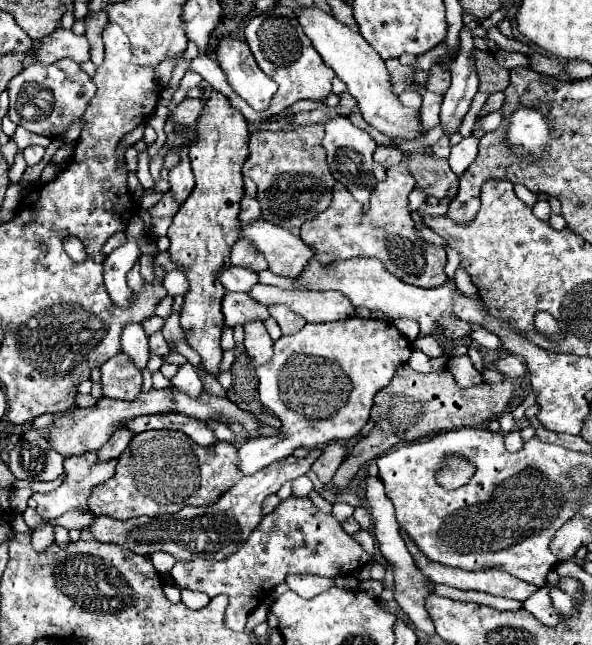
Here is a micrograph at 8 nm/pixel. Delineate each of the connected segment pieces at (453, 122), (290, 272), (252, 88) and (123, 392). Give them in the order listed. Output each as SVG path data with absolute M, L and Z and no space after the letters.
M468 24L462 28L460 32L460 50L458 56L454 58L454 62L450 64L450 72L452 72L452 86L448 88L448 92L444 94L444 102L442 102L442 112L440 112L440 124L446 130L446 134L456 134L470 104L474 94L478 92L478 76L476 76L476 68L474 68L474 44L472 44L472 34L470 30L476 24Z
M258 218L250 226L240 228L240 236L254 242L254 246L266 256L270 272L286 278L298 278L314 252L292 232Z
M228 36L220 40L216 54L232 90L254 110L266 110L278 86L258 68L248 44Z
M124 352L112 356L100 370L104 396L116 400L134 400L140 394L142 372Z

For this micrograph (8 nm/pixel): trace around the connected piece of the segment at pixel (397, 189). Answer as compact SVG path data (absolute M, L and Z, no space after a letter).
M404 160L398 166L388 168L386 180L378 182L376 190L372 192L368 214L362 214L360 204L350 196L350 192L342 184L336 184L328 212L308 220L300 230L300 238L316 250L316 260L322 264L348 258L378 258L388 272L406 284L436 288L448 280L444 274L446 252L444 248L420 240L414 232L414 222L408 210L408 194L414 190L414 184L416 182Z

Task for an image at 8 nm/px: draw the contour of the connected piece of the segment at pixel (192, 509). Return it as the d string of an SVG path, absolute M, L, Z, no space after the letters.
M314 448L308 452L306 458L288 456L284 460L272 462L270 466L262 468L260 472L242 478L236 486L232 486L216 504L210 506L184 506L176 514L158 516L152 520L150 516L140 516L132 520L114 520L108 516L94 518L90 532L100 542L116 542L134 554L154 554L158 550L172 554L176 560L196 560L196 558L212 558L212 560L224 560L232 552L236 552L252 534L252 530L262 520L262 502L266 496L280 490L280 486L288 480L294 480L310 470L310 466L318 460L320 448Z

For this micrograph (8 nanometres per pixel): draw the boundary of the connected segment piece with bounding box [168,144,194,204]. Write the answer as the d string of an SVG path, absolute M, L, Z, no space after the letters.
M188 144L182 146L182 160L178 166L174 166L170 170L170 176L168 176L168 182L170 182L170 196L182 204L192 188L194 188L194 174L192 174L192 168L190 168L190 158L188 158Z

